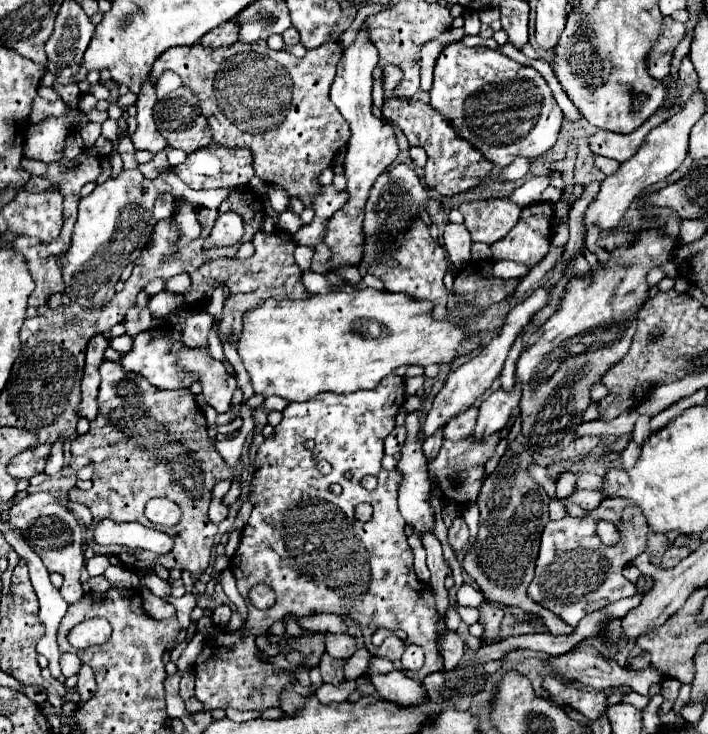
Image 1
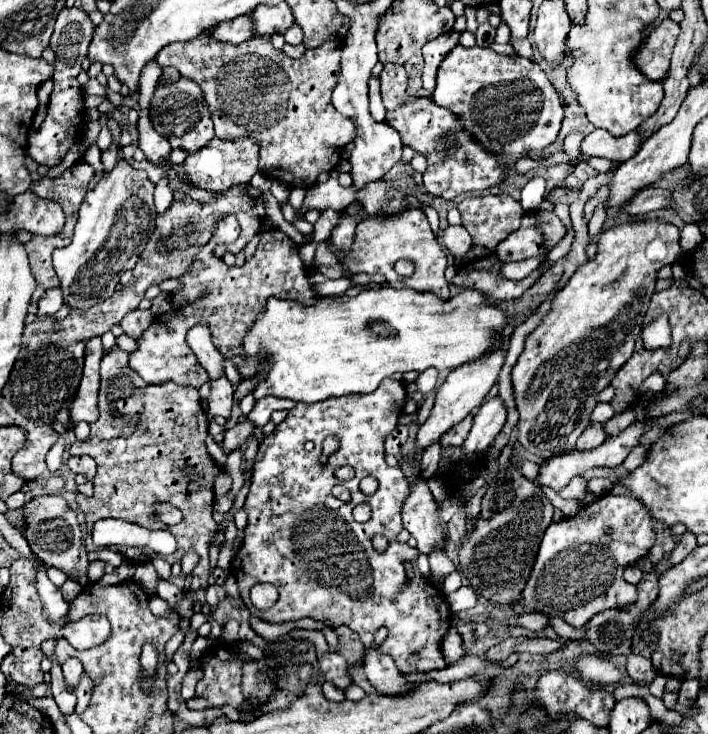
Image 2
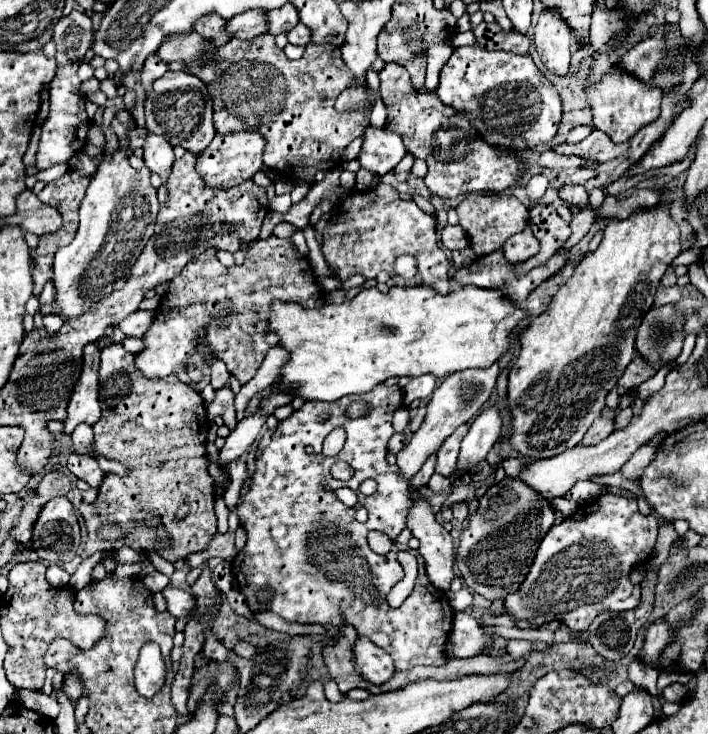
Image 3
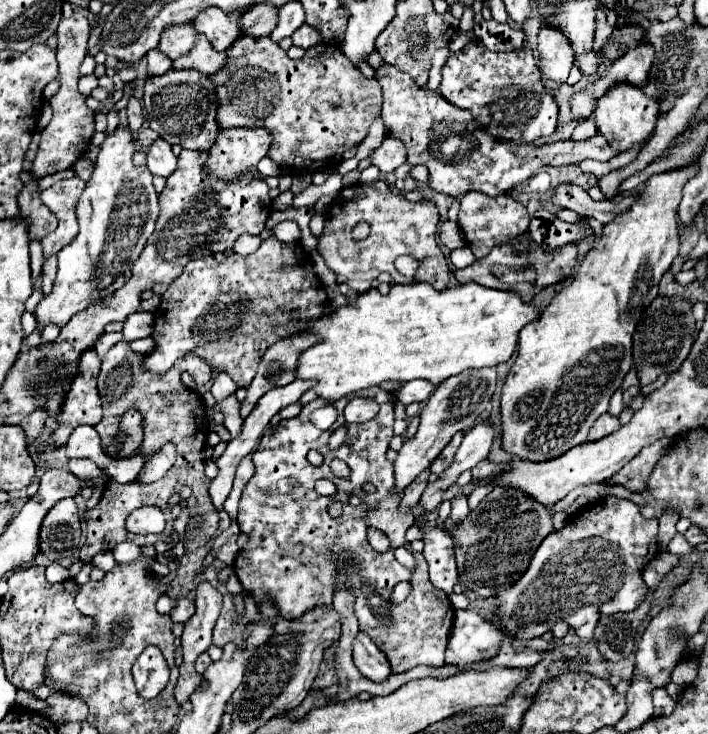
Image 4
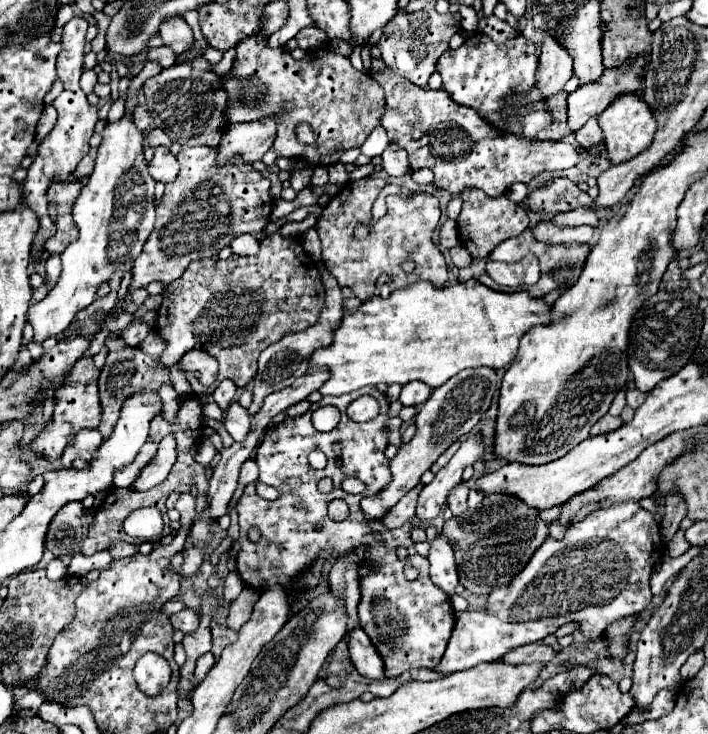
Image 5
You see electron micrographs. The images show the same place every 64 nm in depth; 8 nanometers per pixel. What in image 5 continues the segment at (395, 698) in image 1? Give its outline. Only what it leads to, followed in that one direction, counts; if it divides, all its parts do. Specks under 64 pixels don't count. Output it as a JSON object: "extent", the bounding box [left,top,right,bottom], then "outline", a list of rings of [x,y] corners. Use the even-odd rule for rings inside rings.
{"extent":[348,624,384,680],"outline":[[[358,624],[348,634],[348,652],[350,652],[352,664],[356,666],[356,670],[362,676],[374,678],[374,680],[384,678],[382,660],[378,658],[378,652],[374,650],[370,638],[366,636],[366,632]]]}

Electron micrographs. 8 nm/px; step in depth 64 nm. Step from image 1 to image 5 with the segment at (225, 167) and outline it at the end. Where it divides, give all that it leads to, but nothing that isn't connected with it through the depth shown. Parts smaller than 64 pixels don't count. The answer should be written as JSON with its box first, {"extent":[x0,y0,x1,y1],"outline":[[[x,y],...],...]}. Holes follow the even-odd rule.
{"extent":[218,118,276,164],"outline":[[[260,118],[246,124],[232,124],[220,142],[218,164],[226,164],[230,158],[242,158],[250,164],[262,160],[276,138],[276,118]]]}

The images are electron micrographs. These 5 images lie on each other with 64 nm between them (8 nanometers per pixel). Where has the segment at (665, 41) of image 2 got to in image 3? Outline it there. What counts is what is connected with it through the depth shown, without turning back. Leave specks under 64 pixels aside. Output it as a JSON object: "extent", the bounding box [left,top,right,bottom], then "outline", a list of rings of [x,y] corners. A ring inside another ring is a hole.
{"extent":[618,34,664,84],"outline":[[[662,34],[646,38],[646,40],[638,42],[634,48],[630,48],[622,58],[618,58],[618,66],[624,72],[628,72],[634,78],[648,84],[656,72],[656,66],[664,58],[662,48],[664,48],[664,36]]]}

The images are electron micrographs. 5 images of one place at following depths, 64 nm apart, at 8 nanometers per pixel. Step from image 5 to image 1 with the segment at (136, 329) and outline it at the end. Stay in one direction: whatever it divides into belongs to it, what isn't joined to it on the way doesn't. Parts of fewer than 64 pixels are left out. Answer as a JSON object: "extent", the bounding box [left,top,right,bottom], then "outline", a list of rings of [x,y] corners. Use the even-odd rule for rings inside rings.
{"extent":[124,308,152,338],"outline":[[[130,308],[126,318],[124,318],[124,326],[126,326],[126,334],[130,334],[132,338],[138,336],[140,332],[146,332],[152,328],[152,314],[148,308]]]}

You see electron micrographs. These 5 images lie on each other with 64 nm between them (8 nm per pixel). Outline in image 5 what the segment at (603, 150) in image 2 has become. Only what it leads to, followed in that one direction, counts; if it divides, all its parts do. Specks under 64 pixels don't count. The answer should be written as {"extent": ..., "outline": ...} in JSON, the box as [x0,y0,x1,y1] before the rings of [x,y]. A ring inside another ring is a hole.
{"extent":[370,58,580,196],"outline":[[[372,58],[370,76],[384,88],[386,92],[386,112],[382,116],[382,126],[388,132],[390,142],[408,150],[408,160],[412,170],[430,168],[434,172],[434,184],[440,190],[448,190],[452,194],[462,192],[464,188],[482,188],[488,196],[502,196],[510,190],[514,182],[530,184],[538,174],[546,170],[564,170],[576,166],[580,154],[568,142],[552,142],[538,138],[518,138],[510,132],[502,132],[488,124],[478,112],[468,106],[456,104],[444,90],[424,90],[408,82],[406,78],[394,74],[382,60]]]}

